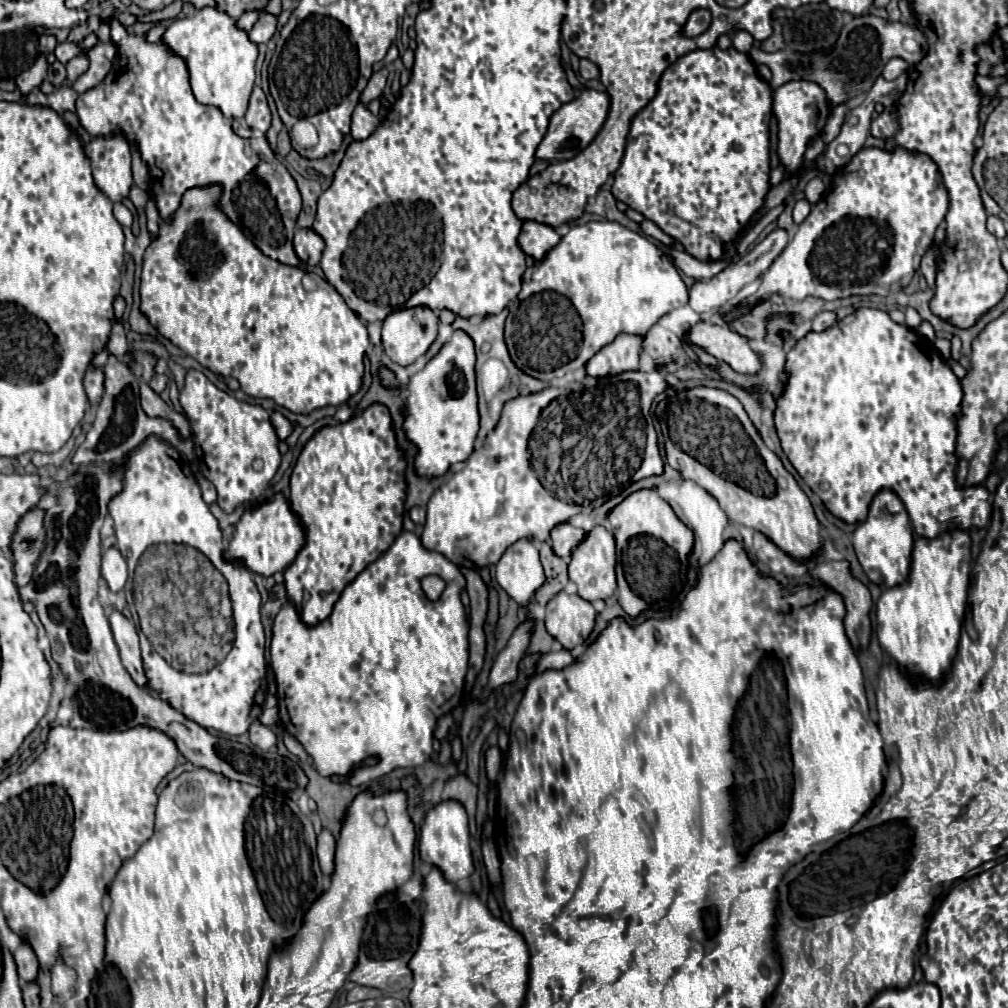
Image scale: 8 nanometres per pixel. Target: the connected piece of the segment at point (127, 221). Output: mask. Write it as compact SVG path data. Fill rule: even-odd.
M120 202L114 204L114 216L116 216L116 220L118 220L122 226L130 226L130 224L132 224L132 214L130 214L130 210L128 210L124 204L120 204Z

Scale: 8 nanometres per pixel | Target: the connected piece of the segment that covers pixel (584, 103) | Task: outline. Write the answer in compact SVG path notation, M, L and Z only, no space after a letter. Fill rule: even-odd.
M592 88L582 90L578 98L574 98L568 104L562 104L562 108L552 114L546 138L540 142L536 158L548 160L548 162L560 162L560 160L574 158L580 150L584 150L594 140L594 136L598 134L598 130L602 128L608 116L608 110L610 110L610 96L606 92L598 92Z

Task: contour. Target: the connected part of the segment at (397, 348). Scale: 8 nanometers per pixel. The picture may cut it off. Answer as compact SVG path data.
M418 306L418 310L398 310L382 323L381 339L386 356L400 364L414 364L438 334L438 318L432 310Z

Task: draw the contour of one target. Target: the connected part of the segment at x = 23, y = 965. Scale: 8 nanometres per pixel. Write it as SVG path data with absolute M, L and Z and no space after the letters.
M20 944L20 948L14 952L14 960L18 966L18 974L22 982L36 982L38 976L38 960L36 954L28 944Z

